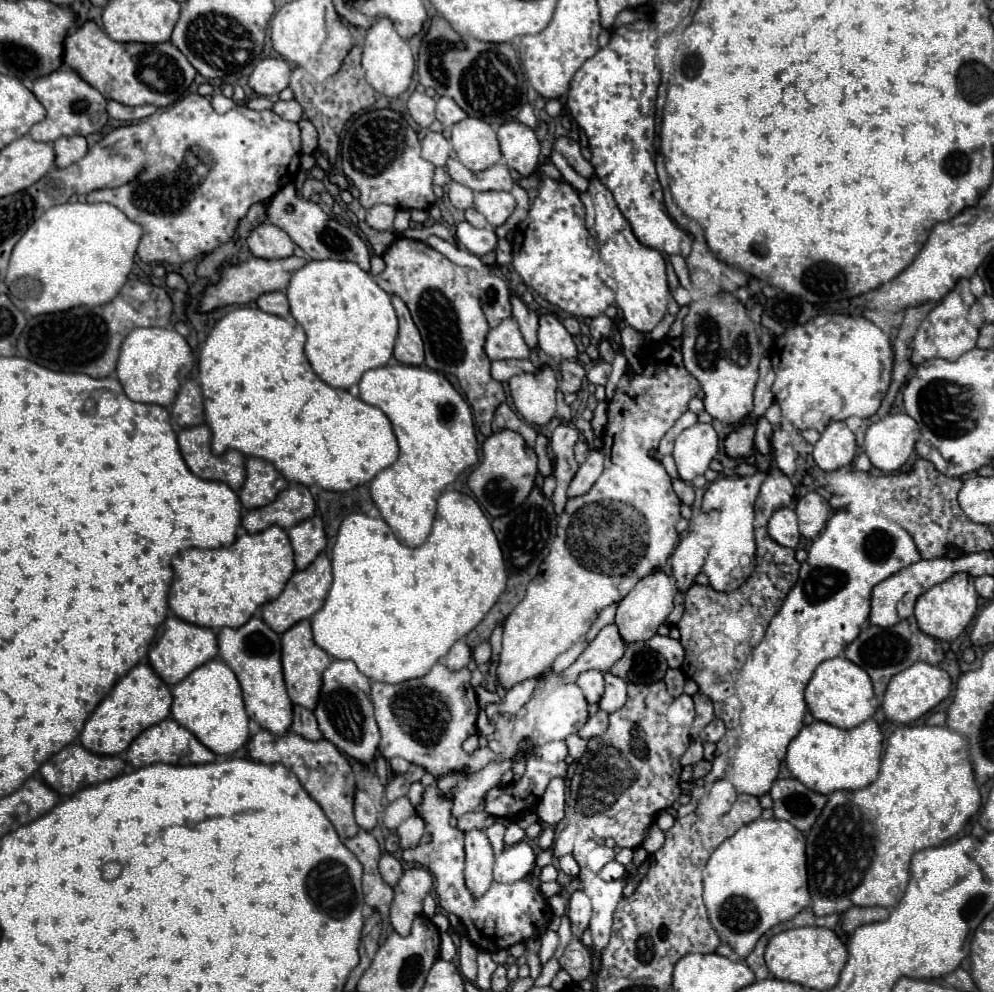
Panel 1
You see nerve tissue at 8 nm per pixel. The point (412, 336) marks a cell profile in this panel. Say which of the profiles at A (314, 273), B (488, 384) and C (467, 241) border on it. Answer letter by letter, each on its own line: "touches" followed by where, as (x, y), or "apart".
A: touches (397, 327)
B: touches (414, 324)
C: apart

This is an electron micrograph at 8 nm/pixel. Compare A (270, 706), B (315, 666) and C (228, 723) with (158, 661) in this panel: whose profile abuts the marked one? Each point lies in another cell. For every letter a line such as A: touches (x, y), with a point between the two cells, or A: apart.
A: touches (217, 644)
B: apart
C: touches (194, 669)

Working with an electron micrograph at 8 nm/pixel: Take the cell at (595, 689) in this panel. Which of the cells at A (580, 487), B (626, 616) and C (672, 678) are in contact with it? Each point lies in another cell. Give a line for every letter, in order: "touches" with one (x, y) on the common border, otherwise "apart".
A: apart
B: apart
C: apart

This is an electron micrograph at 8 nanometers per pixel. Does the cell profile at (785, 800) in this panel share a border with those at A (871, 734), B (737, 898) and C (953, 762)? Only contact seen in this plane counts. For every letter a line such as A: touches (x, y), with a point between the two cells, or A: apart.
A: touches (806, 786)
B: touches (790, 823)
C: touches (818, 816)

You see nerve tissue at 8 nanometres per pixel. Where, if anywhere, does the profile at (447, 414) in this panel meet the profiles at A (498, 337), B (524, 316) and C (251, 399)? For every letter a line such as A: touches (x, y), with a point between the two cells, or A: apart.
A: apart
B: apart
C: touches (392, 431)

